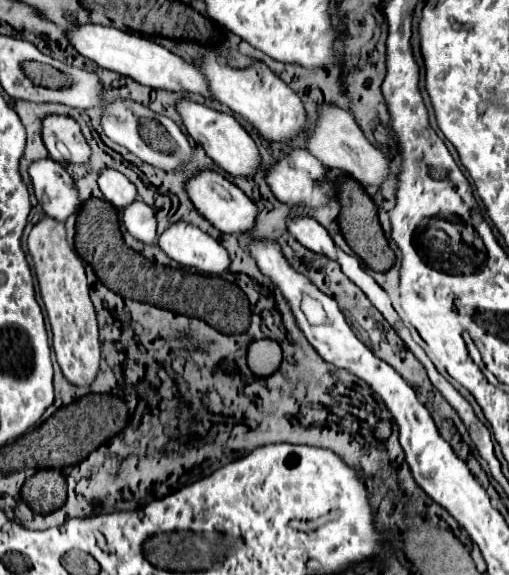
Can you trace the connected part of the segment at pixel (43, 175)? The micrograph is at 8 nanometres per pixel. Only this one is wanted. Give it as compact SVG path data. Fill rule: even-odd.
M50 157L38 159L28 167L28 175L34 185L34 195L48 217L66 221L68 215L78 211L80 199L74 181L60 163Z

